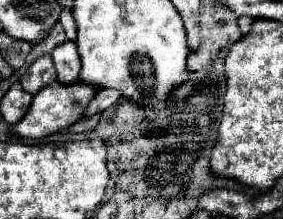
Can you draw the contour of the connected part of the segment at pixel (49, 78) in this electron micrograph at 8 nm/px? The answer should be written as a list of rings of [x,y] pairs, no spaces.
[[[43,55],[21,75],[21,87],[27,93],[37,95],[43,87],[53,83],[55,79],[57,79],[57,75],[55,75],[53,59],[51,59],[51,55]]]

